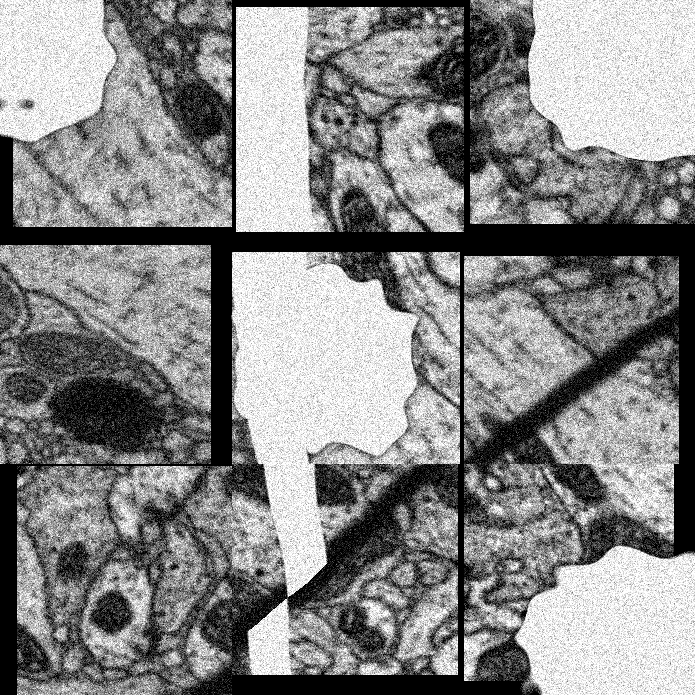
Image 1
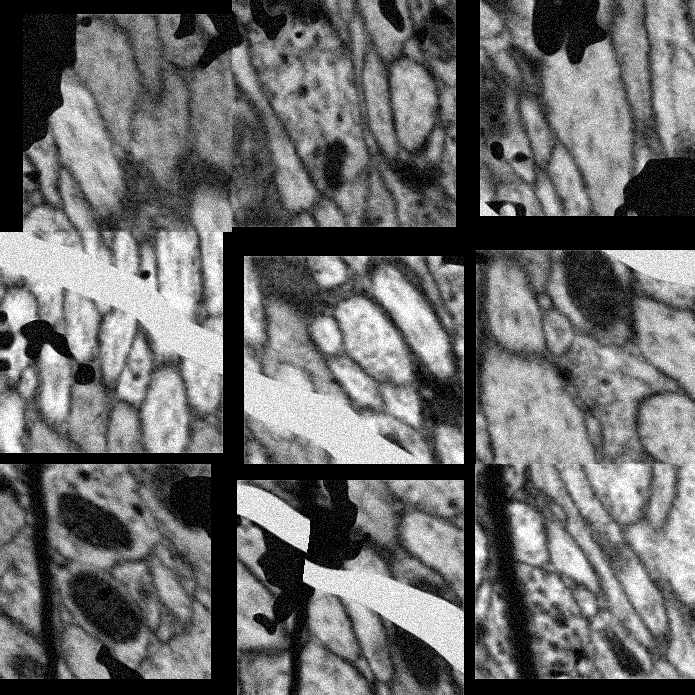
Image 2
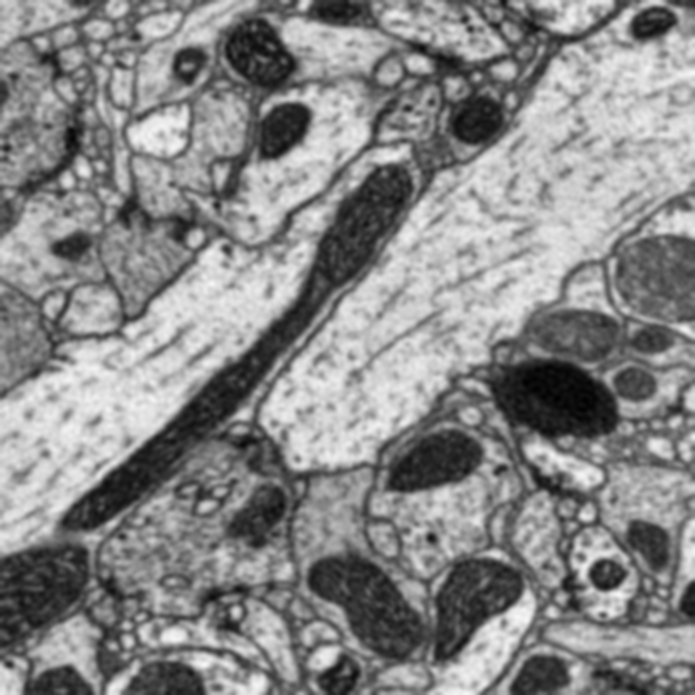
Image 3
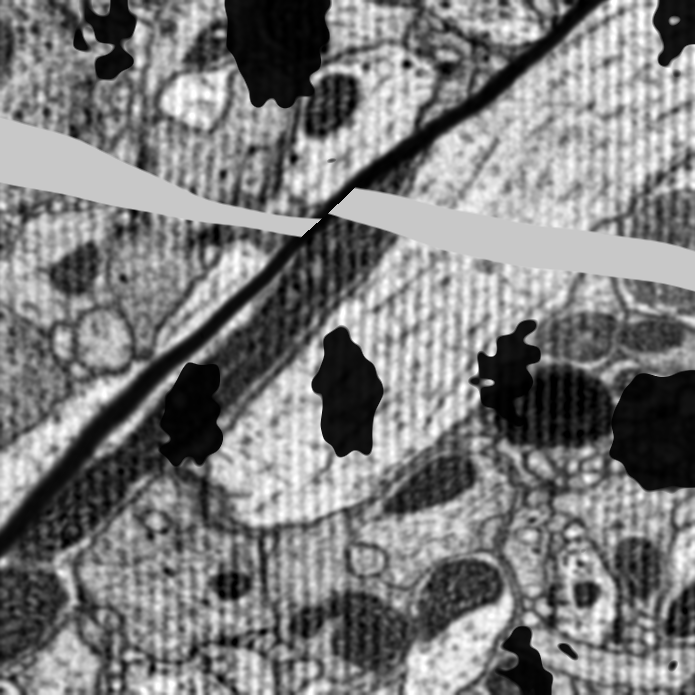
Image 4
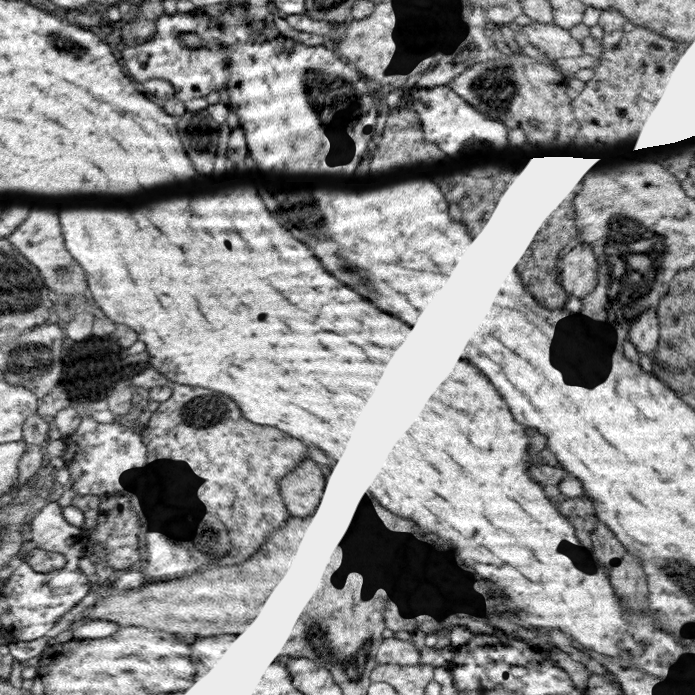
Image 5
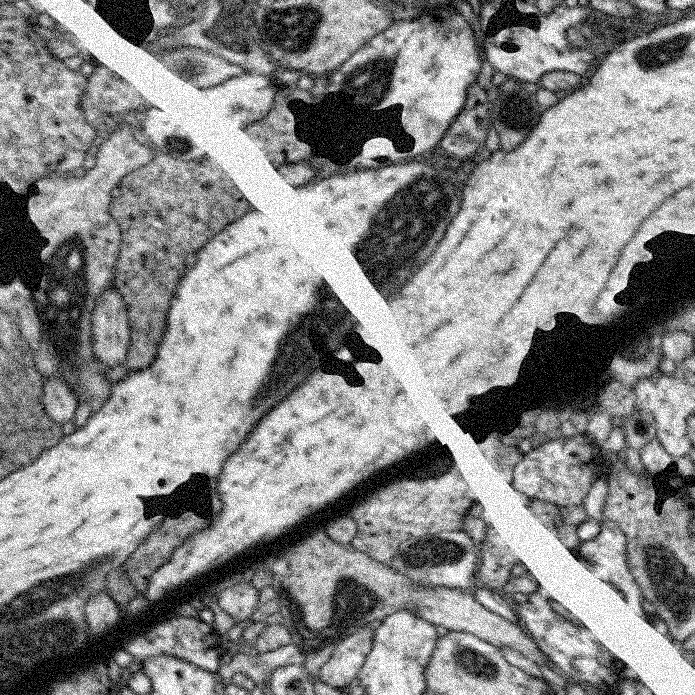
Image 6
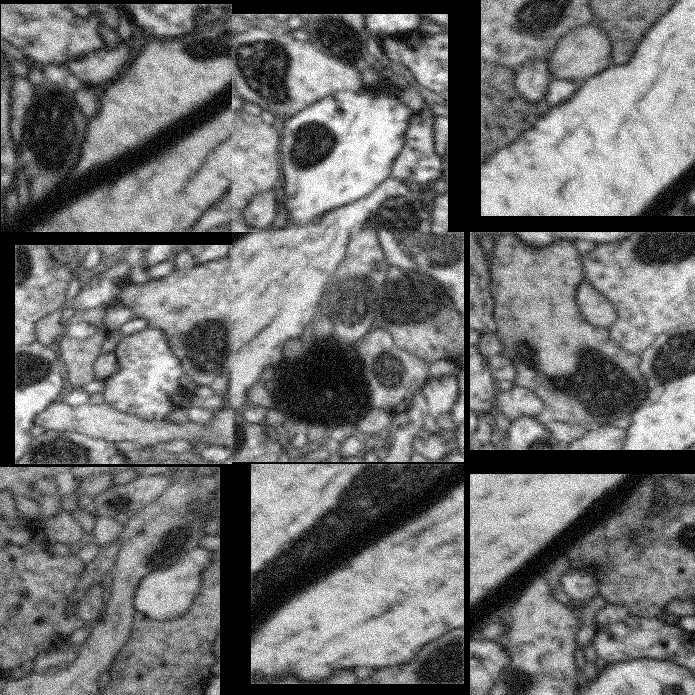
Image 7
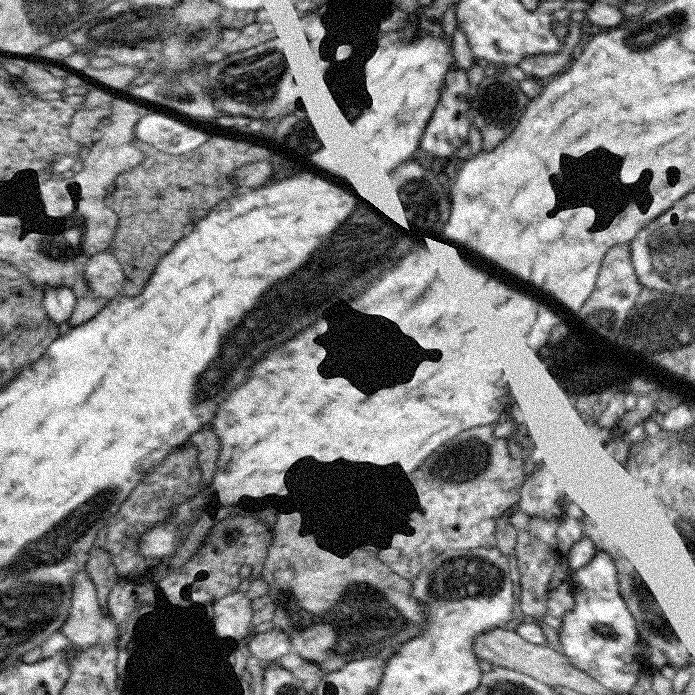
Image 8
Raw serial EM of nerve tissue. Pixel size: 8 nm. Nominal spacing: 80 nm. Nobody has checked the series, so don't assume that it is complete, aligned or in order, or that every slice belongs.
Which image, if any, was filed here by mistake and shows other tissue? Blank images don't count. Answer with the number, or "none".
2

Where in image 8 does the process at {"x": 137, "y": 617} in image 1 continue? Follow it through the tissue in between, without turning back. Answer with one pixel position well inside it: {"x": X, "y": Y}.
{"x": 613, "y": 664}

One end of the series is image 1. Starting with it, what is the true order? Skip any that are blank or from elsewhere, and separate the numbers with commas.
1, 3, 4, 7, 8, 6, 5

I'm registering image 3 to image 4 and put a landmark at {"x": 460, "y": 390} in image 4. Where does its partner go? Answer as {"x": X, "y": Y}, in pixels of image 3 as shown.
{"x": 458, "y": 362}

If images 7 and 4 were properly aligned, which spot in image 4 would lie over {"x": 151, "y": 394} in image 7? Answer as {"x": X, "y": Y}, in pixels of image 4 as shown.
{"x": 598, "y": 624}

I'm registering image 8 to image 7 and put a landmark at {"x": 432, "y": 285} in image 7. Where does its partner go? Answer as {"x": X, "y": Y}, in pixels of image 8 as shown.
{"x": 686, "y": 310}

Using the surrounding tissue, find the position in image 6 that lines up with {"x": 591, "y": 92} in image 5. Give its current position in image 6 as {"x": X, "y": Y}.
{"x": 61, "y": 65}

